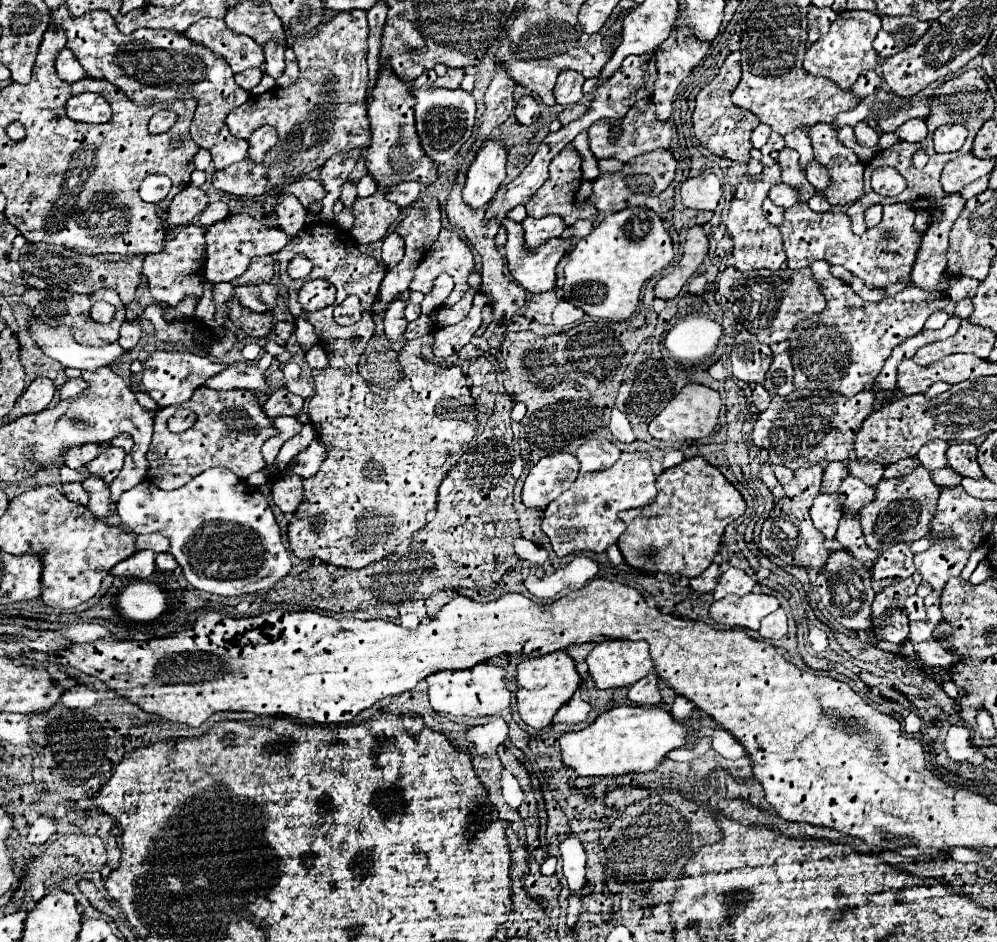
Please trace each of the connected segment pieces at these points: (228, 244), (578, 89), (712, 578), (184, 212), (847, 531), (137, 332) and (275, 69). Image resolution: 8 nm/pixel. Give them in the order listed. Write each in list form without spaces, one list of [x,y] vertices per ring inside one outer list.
[[[230,214],[226,220],[216,222],[210,230],[206,230],[206,280],[208,282],[232,282],[242,276],[254,256],[268,256],[280,252],[286,244],[292,242],[294,236],[288,236],[280,228],[262,228],[256,220],[246,214]]]
[[[570,70],[560,72],[556,88],[554,88],[554,96],[558,104],[576,104],[582,100],[582,84],[584,78],[580,74],[574,74]]]
[[[710,564],[700,576],[696,576],[696,578],[690,580],[690,586],[692,586],[692,590],[696,590],[696,592],[712,592],[714,586],[718,584],[720,574],[722,574],[722,572],[720,572],[720,566],[718,566],[718,564]]]
[[[188,184],[182,192],[178,192],[168,208],[168,224],[172,228],[180,226],[180,224],[188,224],[192,222],[208,204],[208,196],[206,192],[202,192],[200,188]]]
[[[848,512],[842,516],[840,524],[838,524],[838,532],[836,532],[836,540],[850,552],[854,554],[860,562],[864,562],[866,566],[874,564],[874,558],[878,556],[874,550],[870,550],[864,542],[862,536],[862,528],[860,528],[860,516],[856,512]]]
[[[124,320],[122,328],[120,328],[120,340],[118,342],[124,350],[130,352],[138,344],[140,336],[142,336],[142,328],[140,328],[138,320]]]
[[[268,42],[264,46],[264,54],[266,54],[266,62],[264,62],[264,74],[272,76],[272,78],[280,78],[280,74],[284,72],[284,44],[276,44],[276,42]]]

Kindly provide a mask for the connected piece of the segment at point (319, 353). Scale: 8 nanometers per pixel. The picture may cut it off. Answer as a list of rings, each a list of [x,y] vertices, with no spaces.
[[[312,346],[308,352],[306,352],[306,360],[310,364],[310,368],[326,368],[328,366],[328,360],[326,360],[326,354],[322,350],[322,346]]]

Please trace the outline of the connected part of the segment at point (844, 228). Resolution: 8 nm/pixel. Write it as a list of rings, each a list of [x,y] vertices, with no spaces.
[[[798,202],[784,212],[780,232],[784,238],[788,268],[798,270],[810,266],[814,260],[826,260],[830,264],[844,266],[854,276],[862,278],[870,288],[886,288],[896,282],[912,284],[910,272],[922,240],[920,232],[914,228],[914,210],[908,204],[884,206],[882,222],[876,228],[868,228],[862,236],[854,236],[850,232],[850,220],[846,214],[818,214],[812,212],[808,204]]]

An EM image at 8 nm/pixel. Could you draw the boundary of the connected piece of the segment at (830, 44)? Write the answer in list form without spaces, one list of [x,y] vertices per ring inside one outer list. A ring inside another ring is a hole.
[[[846,10],[840,12],[832,22],[826,36],[820,36],[804,56],[804,70],[814,76],[824,76],[834,80],[840,88],[850,88],[858,74],[864,70],[874,70],[880,64],[880,56],[872,48],[876,34],[880,32],[880,16],[868,10]]]

